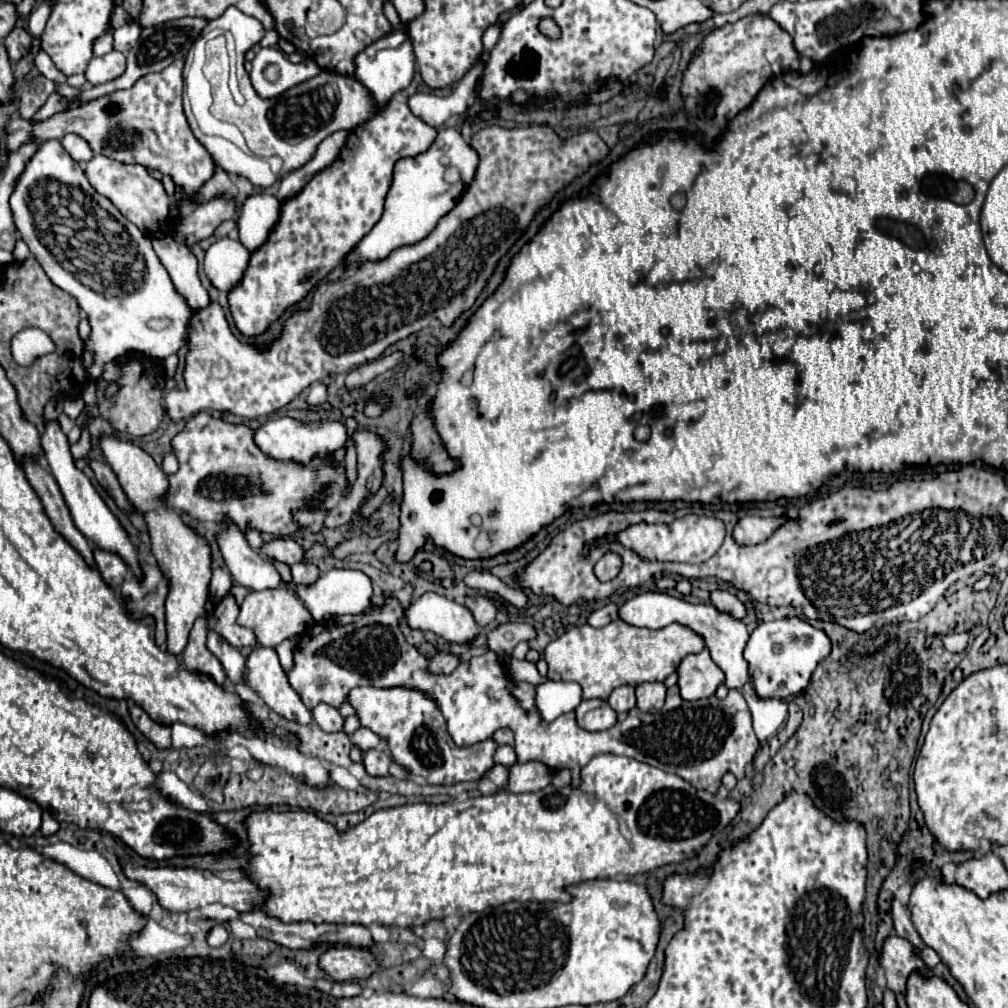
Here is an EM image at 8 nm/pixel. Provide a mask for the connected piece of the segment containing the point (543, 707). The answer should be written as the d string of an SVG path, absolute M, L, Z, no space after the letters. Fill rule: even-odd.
M545 681L535 687L537 711L545 721L555 721L563 713L575 711L581 703L579 683L567 681Z

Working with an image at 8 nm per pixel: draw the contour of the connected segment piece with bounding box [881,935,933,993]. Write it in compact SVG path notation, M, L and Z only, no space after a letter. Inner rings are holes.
M891 935L889 939L885 939L881 967L887 977L887 989L891 989L893 993L907 991L907 979L911 973L919 973L923 977L933 975L933 969L929 969L921 961L915 947L907 943L907 939L901 939L897 935Z

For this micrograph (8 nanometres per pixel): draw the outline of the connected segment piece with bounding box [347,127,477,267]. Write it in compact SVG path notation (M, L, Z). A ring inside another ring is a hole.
M443 127L437 133L435 143L415 159L413 157L399 159L395 165L391 189L385 199L385 213L381 221L371 229L371 233L365 235L361 243L351 251L347 263L355 267L359 265L359 259L379 261L385 259L391 251L395 251L395 247L405 247L407 243L419 243L419 239L425 239L435 229L435 223L439 223L439 219L447 215L451 207L455 207L459 195L463 195L463 189L475 177L475 167L477 167L475 149L469 147L461 133L453 127ZM447 165L455 165L461 171L461 183L449 185L443 181Z

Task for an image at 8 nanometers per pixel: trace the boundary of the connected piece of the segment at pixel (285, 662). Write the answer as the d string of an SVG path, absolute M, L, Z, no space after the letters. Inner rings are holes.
M285 639L279 647L275 647L275 651L277 651L277 655L279 655L279 661L281 661L283 669L285 669L285 671L289 671L289 669L291 669L291 665L293 665L295 639Z

